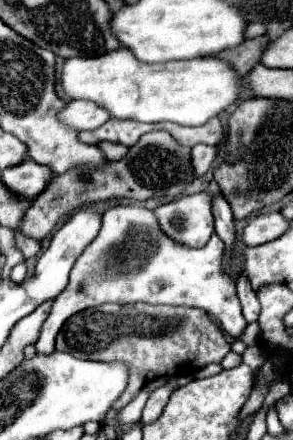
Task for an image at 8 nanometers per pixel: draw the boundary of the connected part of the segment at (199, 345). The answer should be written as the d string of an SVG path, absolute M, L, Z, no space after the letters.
M102 304L68 318L56 336L56 350L82 360L124 362L128 366L128 386L112 408L124 408L142 386L164 376L190 376L208 364L220 364L230 352L222 330L204 310L152 304Z

